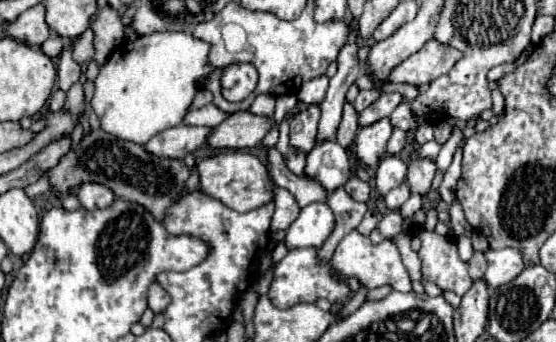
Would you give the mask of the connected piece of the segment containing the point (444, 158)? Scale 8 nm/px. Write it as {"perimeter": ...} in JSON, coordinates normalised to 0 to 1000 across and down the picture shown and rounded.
{"perimeter":[[[815,368],[815,392],[811,392],[811,404],[808,404],[804,421],[793,433],[793,444],[790,444],[786,468],[782,468],[782,480],[786,480],[786,491],[790,491],[793,503],[800,503],[800,497],[808,491],[808,480],[811,480],[811,468],[815,468],[815,450],[818,450],[826,415],[829,415],[829,404],[833,404],[829,374],[826,374],[826,368]]]}

